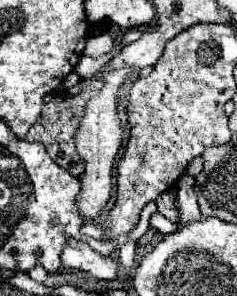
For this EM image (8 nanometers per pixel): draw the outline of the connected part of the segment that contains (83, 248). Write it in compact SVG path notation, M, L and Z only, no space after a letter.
M68 238L70 244L64 244L62 252L62 266L70 270L84 270L92 274L96 280L118 280L120 278L120 262L112 256L102 256L100 252L92 250L86 242Z

